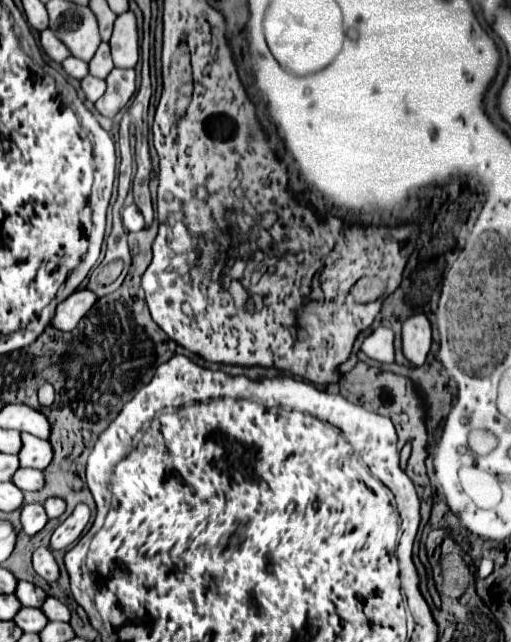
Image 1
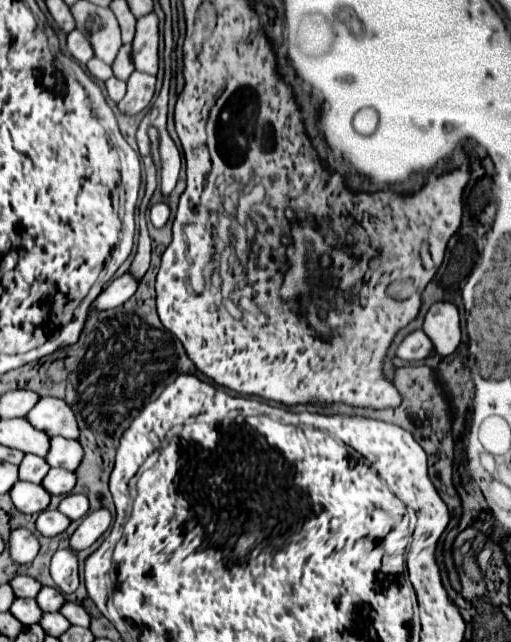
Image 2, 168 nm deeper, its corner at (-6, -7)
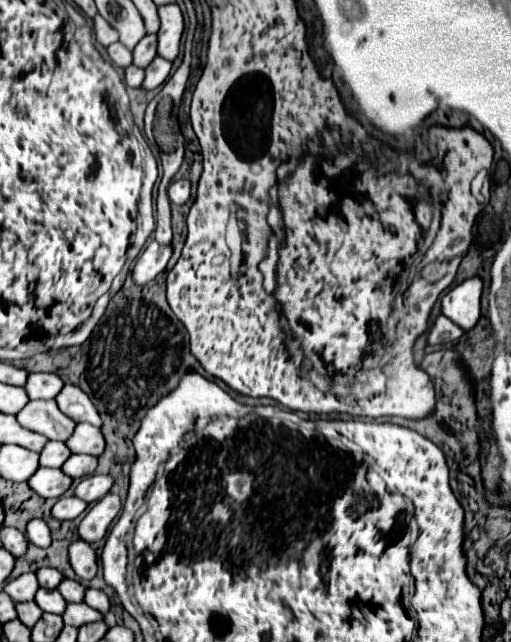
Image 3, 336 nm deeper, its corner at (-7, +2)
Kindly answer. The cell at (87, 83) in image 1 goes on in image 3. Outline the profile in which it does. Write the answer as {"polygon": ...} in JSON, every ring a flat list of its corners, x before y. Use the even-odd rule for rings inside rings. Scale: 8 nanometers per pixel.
{"polygon":[[128,65,128,67,124,69,124,83,126,83,128,87,140,87,142,79,144,79,144,69,140,69,140,67,136,67,136,65]]}

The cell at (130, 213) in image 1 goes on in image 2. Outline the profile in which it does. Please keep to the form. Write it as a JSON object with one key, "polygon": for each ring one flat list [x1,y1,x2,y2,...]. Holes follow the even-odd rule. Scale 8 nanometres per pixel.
{"polygon":[[165,202,153,204,151,210,149,210,149,220,151,220,151,224,157,226,157,228,163,228,163,226,167,224,169,216,171,216,171,208,169,208,169,204,165,204]]}

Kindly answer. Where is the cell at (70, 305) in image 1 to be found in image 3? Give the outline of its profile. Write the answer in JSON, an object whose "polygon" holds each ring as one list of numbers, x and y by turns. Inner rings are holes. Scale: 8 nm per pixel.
{"polygon":[[150,243,140,253,140,257,136,259,134,269,130,271,130,279,134,281,134,285,142,287,142,285,150,283,160,271,164,271,170,255,172,255,172,247,170,245,160,247,158,243]]}

